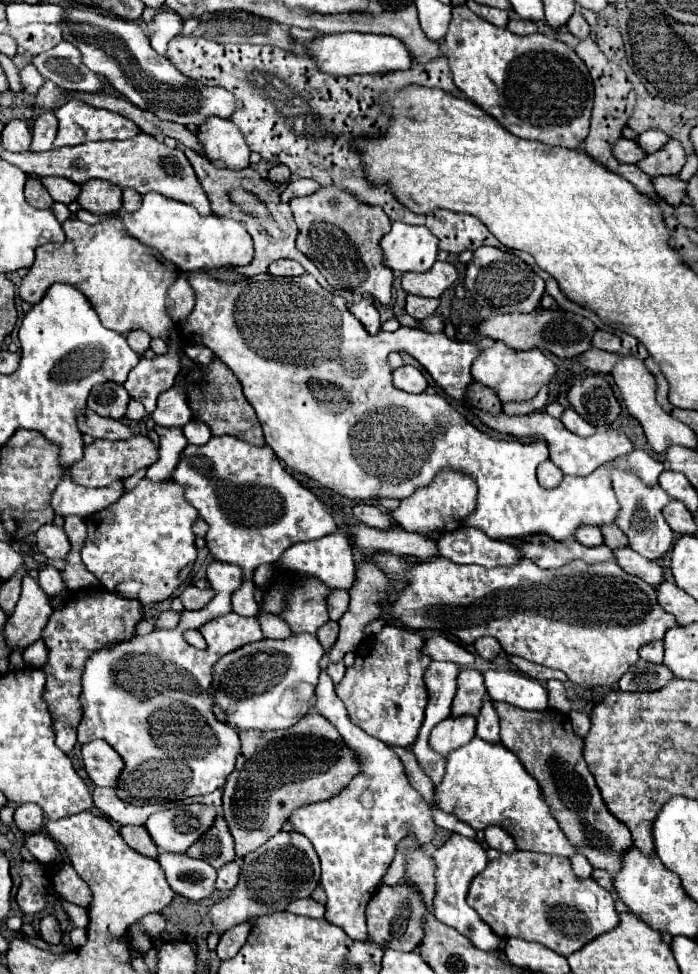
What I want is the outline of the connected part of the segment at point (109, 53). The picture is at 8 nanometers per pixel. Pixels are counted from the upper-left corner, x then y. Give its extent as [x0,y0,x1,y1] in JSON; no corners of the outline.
[62,8,234,126]

